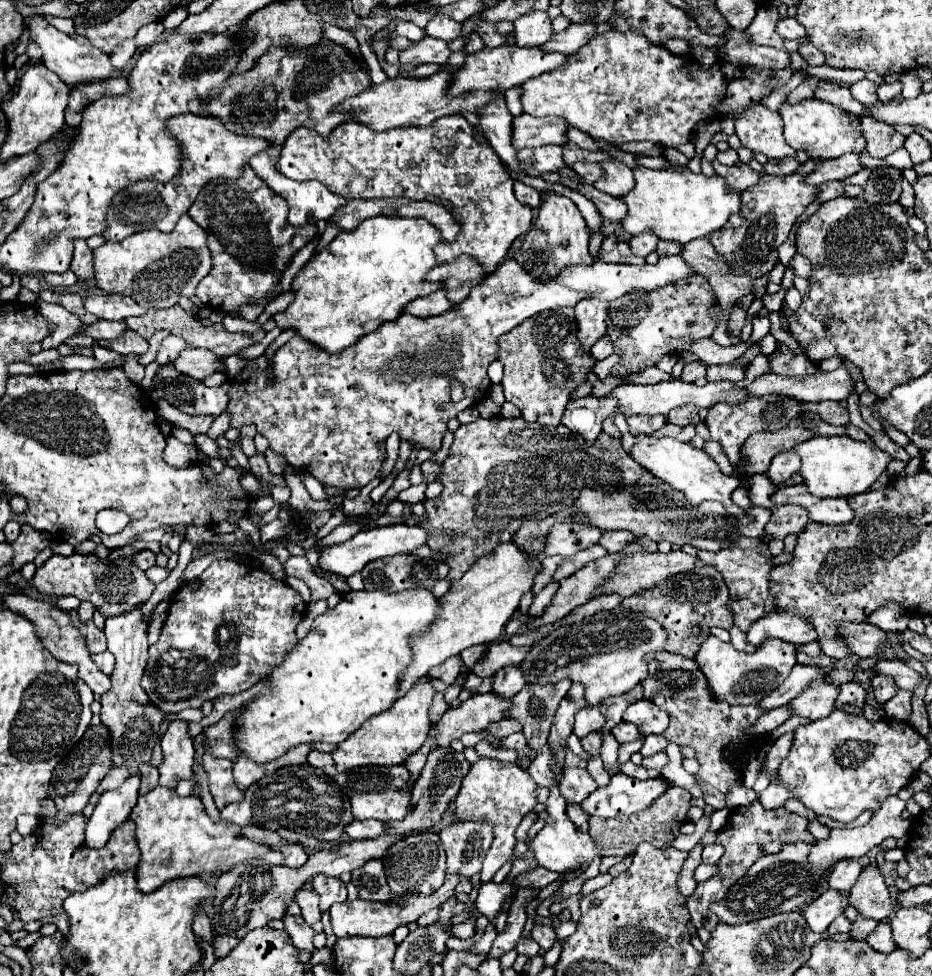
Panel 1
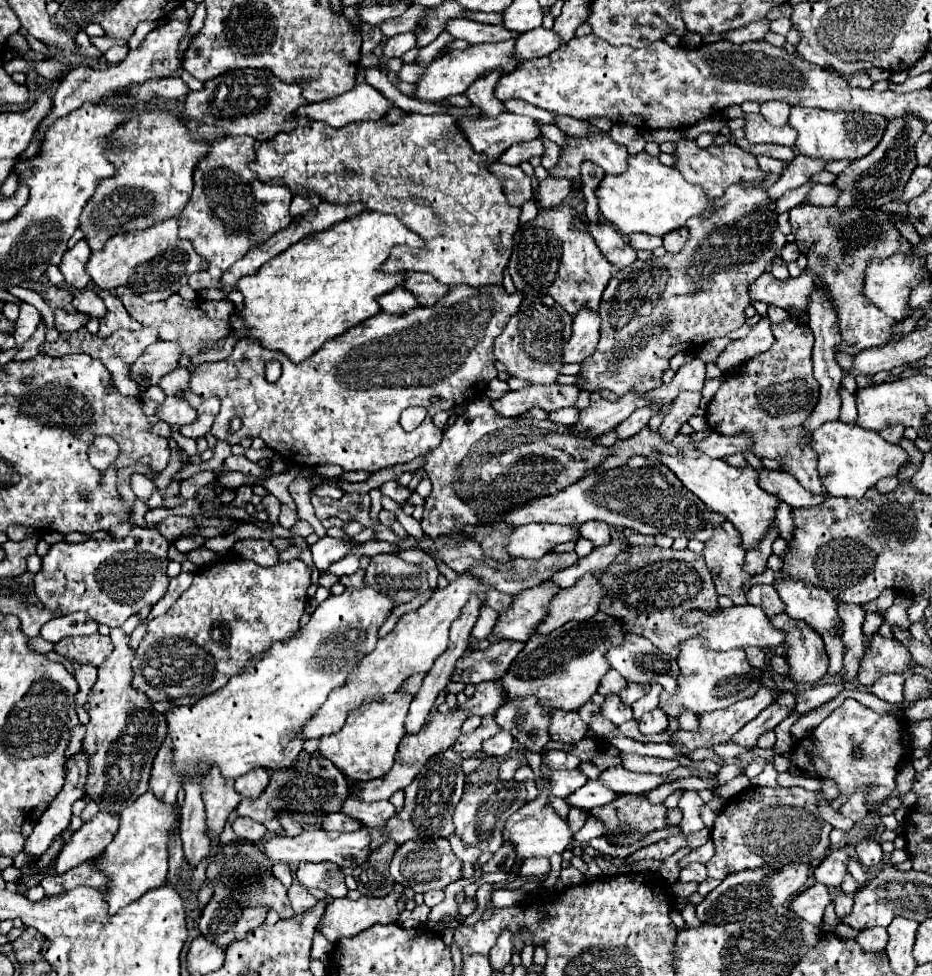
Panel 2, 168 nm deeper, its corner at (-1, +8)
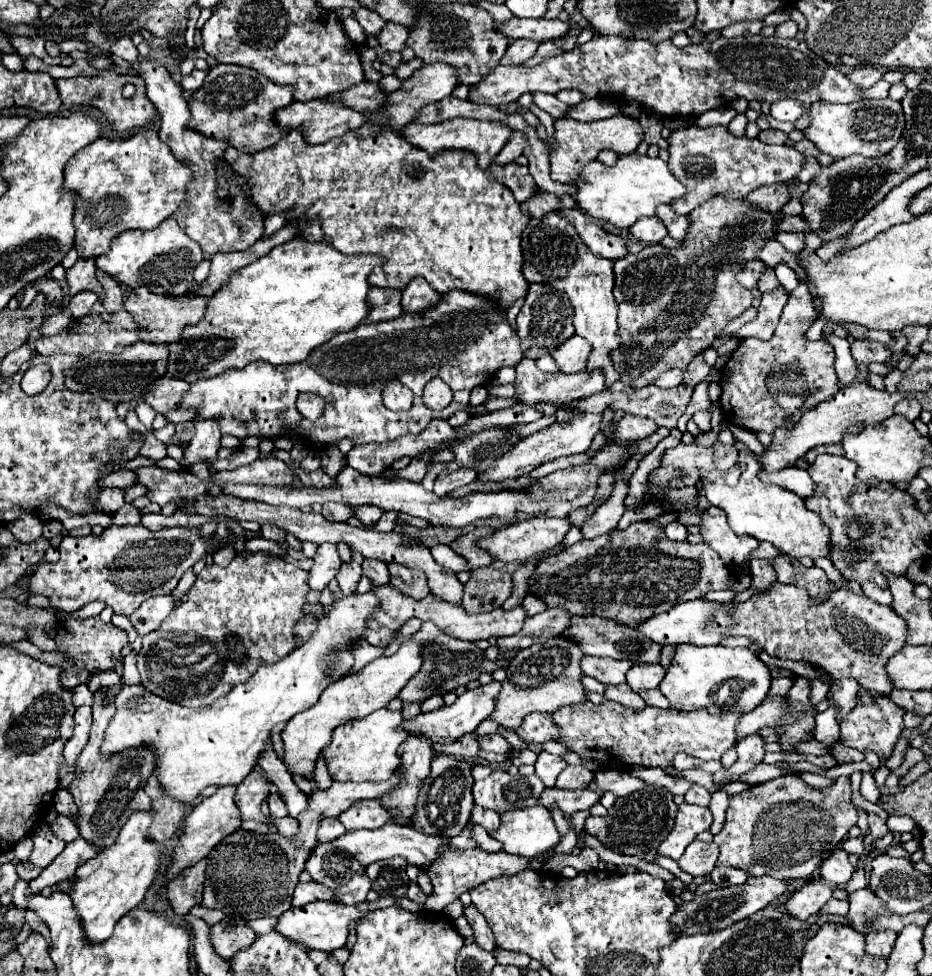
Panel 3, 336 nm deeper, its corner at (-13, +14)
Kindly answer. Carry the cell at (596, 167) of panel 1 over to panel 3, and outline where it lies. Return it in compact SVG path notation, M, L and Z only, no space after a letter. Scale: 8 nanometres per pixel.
M536 192L530 200L522 202L520 208L524 212L528 212L532 218L540 218L548 212L554 212L554 210L564 210L564 208L576 208L576 202L570 194L564 194L564 196L556 196L556 194L550 194L550 192Z

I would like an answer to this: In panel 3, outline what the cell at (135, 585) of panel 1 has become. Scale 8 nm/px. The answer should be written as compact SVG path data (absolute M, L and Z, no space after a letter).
M142 524L138 526L110 526L106 528L100 536L88 534L88 536L64 536L62 544L60 544L60 560L50 564L50 562L40 562L36 572L32 574L32 582L30 582L30 590L34 594L42 594L48 596L52 606L62 610L62 612L76 612L78 608L100 600L106 606L110 606L114 610L114 614L122 614L122 616L130 616L146 598L152 596L160 596L160 594L170 594L180 576L192 568L198 560L202 560L208 554L208 548L216 548L216 546L208 546L210 538L202 538L198 530L174 530L174 552L168 552L168 530L160 530L160 532L152 532L146 530Z

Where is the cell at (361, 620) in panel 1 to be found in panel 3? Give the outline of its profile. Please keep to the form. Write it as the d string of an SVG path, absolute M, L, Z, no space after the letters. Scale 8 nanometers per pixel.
M374 590L366 594L350 594L342 596L336 600L328 614L318 620L316 630L310 634L306 642L302 642L298 648L294 648L290 654L286 654L282 660L274 664L260 664L260 668L252 674L252 678L244 684L236 684L226 696L216 700L210 706L204 708L186 708L176 702L164 700L152 692L148 692L144 686L124 686L116 694L116 708L118 712L114 714L108 730L106 730L106 740L102 746L104 754L110 752L120 752L128 746L136 748L140 744L148 744L156 750L156 764L158 764L158 780L166 788L168 796L174 800L180 800L184 804L190 804L202 788L216 784L240 784L256 766L256 760L260 754L264 754L264 748L270 742L270 732L276 724L286 724L292 716L298 712L304 712L316 700L320 694L336 680L340 680L344 674L348 674L354 666L354 654L352 646L356 640L364 640L364 628L368 624L368 618L376 614L376 608L380 608L380 600L376 600Z

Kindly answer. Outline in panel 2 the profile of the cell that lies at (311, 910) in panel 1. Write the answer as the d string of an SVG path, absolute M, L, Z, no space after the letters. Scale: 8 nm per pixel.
M292 884L288 888L288 898L290 898L290 904L292 904L292 910L296 914L308 910L308 906L314 906L316 904L316 898L302 886L302 884Z

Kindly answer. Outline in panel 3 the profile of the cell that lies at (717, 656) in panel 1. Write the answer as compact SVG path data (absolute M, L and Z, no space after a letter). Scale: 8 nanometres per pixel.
M680 644L676 648L672 668L666 672L666 678L660 684L660 690L670 700L670 706L676 710L706 708L710 714L724 714L724 712L730 712L736 708L750 712L764 700L764 696L770 690L770 684L772 684L770 670L750 648L730 648L730 646L700 646L700 648L696 648L694 644Z

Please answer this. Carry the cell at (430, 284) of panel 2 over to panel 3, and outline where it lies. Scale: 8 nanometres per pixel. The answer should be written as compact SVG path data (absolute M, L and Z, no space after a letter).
M416 276L402 292L402 306L404 312L418 312L428 306L434 306L440 298L442 294L434 292L434 288L430 288L430 284L422 276Z

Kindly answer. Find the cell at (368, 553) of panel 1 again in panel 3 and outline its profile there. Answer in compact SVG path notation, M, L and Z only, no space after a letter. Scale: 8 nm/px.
M328 542L320 544L314 554L314 566L310 568L308 586L312 590L324 590L338 570L340 570L340 554L336 544L328 544Z

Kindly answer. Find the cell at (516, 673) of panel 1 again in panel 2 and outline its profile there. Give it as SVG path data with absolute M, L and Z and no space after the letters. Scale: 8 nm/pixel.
M480 682L480 686L476 686L476 692L472 698L466 698L464 704L458 704L454 710L464 712L468 718L470 716L490 716L498 710L500 702L502 702L502 686L496 682Z

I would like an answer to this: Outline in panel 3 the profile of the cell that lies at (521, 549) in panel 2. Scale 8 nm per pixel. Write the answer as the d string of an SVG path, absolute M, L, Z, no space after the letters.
M528 518L496 530L488 538L480 540L480 546L508 564L538 552L548 552L562 542L568 530L570 522L566 518Z

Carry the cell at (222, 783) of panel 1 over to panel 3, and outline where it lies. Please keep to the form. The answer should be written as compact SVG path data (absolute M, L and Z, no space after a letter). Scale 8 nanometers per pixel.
M218 786L218 790L210 796L200 800L200 804L196 808L192 808L192 812L186 816L184 822L184 830L180 836L180 842L174 848L174 866L168 872L168 880L172 880L182 868L196 864L198 860L206 858L210 854L210 850L228 834L236 832L240 828L240 812L236 808L234 802L234 794L236 794L236 786Z

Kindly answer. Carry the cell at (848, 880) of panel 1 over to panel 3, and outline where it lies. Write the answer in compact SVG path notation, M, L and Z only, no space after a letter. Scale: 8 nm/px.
M838 848L836 852L832 852L832 856L822 864L820 874L826 882L830 882L832 886L840 886L846 884L850 880L854 872L854 866L848 862L848 852Z

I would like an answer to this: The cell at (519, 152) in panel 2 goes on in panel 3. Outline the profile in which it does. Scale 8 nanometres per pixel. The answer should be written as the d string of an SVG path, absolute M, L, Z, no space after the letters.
M514 132L512 138L508 140L508 144L502 148L502 152L496 156L496 162L500 164L508 164L508 162L514 162L526 148L526 136L524 132Z

